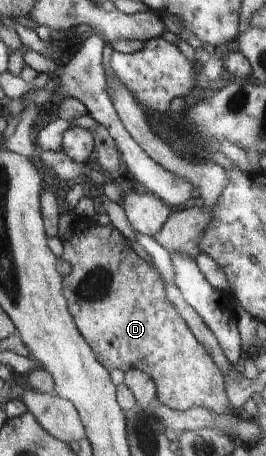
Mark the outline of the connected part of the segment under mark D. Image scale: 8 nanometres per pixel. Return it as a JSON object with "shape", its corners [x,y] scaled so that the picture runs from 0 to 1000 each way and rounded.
{"shape":[[[380,476],[350,482],[323,478],[293,478],[278,489],[271,529],[241,533],[241,559],[237,568],[271,579],[271,594],[256,607],[237,612],[237,645],[252,649],[252,671],[263,675],[271,691],[286,700],[286,717],[301,717],[301,728],[312,732],[312,741],[338,754],[346,770],[372,785],[372,794],[387,798],[406,814],[421,809],[455,809],[474,818],[496,807],[519,807],[538,816],[549,816],[579,836],[594,857],[598,884],[624,893],[658,899],[718,899],[726,893],[756,893],[778,897],[786,904],[808,908],[872,908],[880,899],[857,868],[850,868],[850,844],[842,842],[838,818],[823,811],[823,803],[797,787],[789,772],[733,741],[733,732],[718,726],[718,719],[703,715],[703,708],[684,700],[680,691],[662,678],[658,669],[643,662],[628,647],[624,625],[598,601],[598,594],[571,581],[534,568],[481,533],[477,524],[414,489],[387,482]]]}

